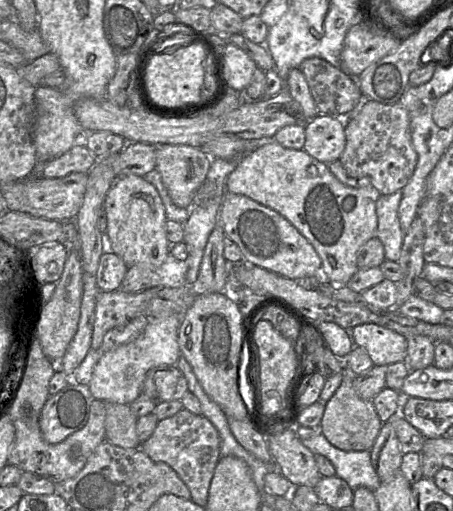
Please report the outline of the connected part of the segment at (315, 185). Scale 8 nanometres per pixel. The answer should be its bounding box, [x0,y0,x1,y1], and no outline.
[226,141,377,285]

